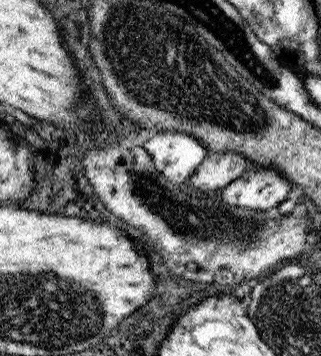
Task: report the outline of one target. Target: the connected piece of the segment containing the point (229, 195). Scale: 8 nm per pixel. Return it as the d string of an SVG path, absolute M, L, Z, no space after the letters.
M263 165L263 168L246 170L235 181L225 184L219 191L219 200L229 207L245 207L259 211L276 208L286 199L293 186L287 182L275 168Z

